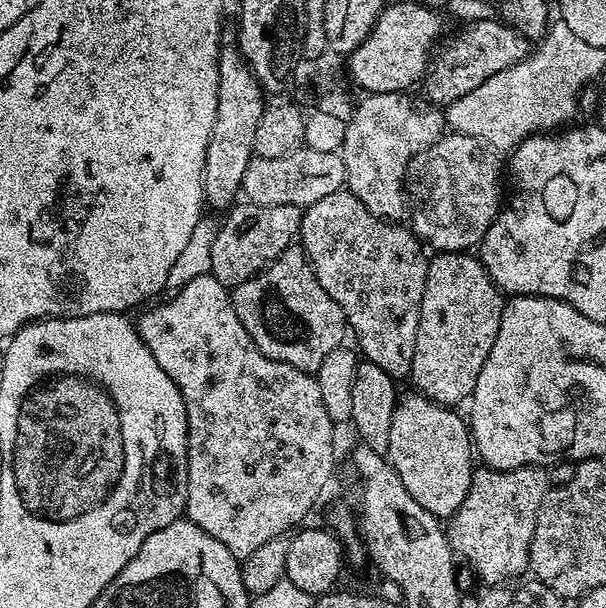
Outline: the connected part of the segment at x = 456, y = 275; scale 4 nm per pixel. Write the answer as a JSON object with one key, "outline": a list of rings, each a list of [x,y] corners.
{"outline":[[[437,252],[428,263],[411,382],[431,401],[453,408],[473,393],[479,372],[491,356],[491,344],[499,336],[507,298],[491,280],[480,257],[472,253]]]}

